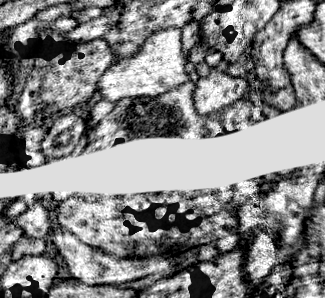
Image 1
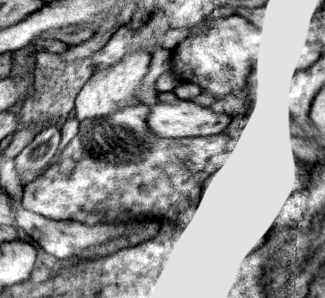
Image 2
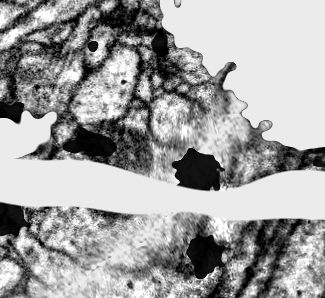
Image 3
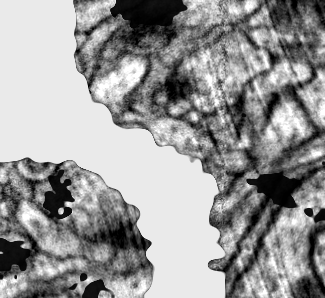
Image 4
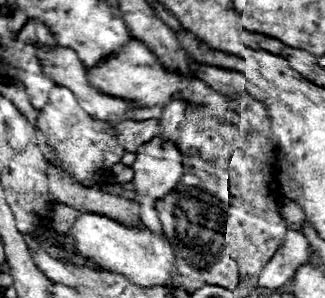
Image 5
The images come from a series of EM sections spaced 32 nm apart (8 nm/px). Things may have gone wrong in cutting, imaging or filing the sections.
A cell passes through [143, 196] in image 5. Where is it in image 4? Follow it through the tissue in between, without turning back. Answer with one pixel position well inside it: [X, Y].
[172, 138]

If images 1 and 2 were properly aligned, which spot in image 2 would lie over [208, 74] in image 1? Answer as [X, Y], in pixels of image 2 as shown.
[175, 105]

